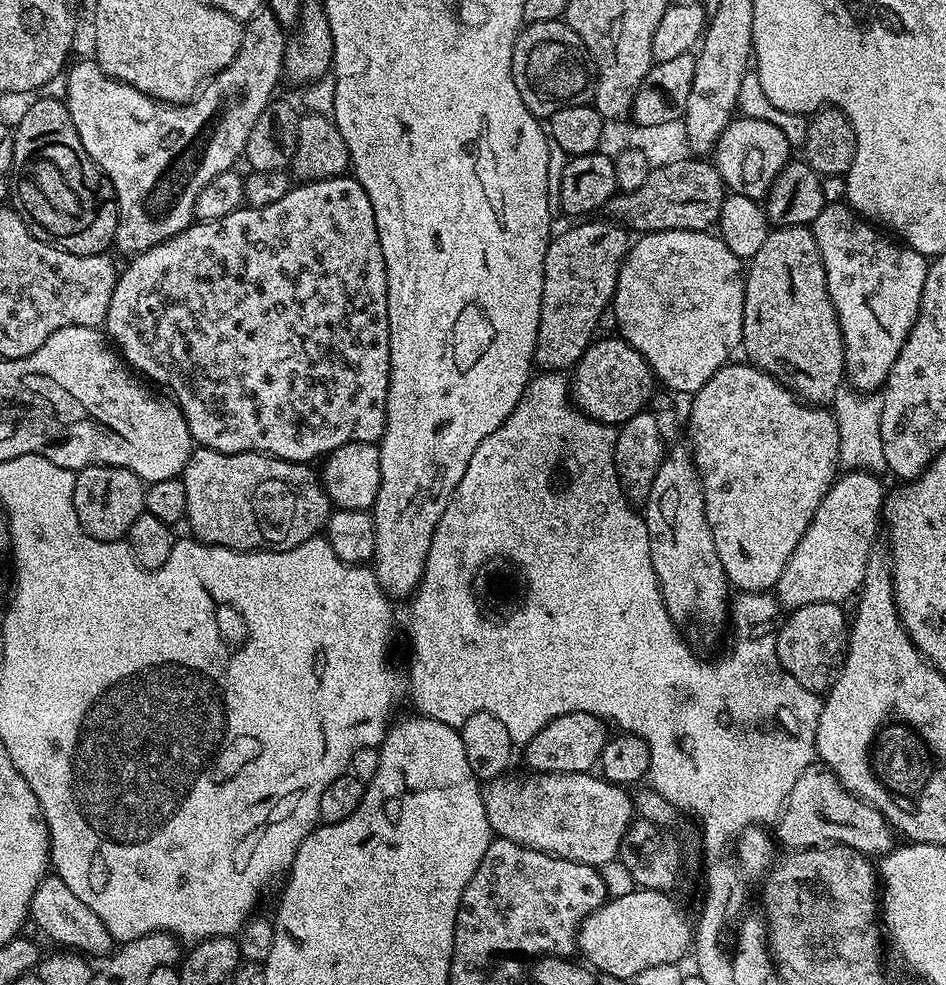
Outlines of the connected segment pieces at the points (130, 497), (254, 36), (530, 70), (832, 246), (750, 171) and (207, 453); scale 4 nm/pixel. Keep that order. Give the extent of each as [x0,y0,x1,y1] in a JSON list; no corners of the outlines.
[[74,466,145,540],[66,10,286,258],[512,19,596,118],[810,202,929,393],[714,115,790,201],[182,447,334,552]]

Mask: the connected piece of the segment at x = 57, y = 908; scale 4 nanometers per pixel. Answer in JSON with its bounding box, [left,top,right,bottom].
[28,874,114,958]

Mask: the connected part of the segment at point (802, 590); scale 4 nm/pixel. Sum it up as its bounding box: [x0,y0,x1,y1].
[774,470,886,610]

